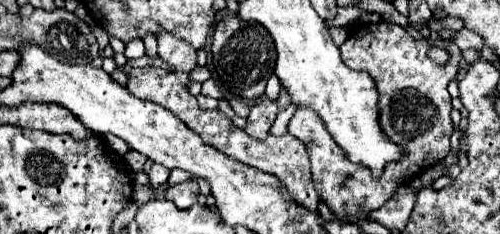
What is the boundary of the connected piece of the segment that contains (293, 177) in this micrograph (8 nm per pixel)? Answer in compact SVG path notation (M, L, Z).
M160 33L158 37L158 55L168 61L174 67L174 73L158 69L158 67L146 67L146 69L130 69L130 83L128 89L132 95L140 99L148 99L156 105L162 105L164 109L172 111L176 117L180 117L192 131L196 131L204 141L208 141L212 147L220 149L224 155L242 161L250 167L256 167L260 171L272 173L280 179L284 189L304 205L306 209L316 211L318 207L318 193L314 189L314 181L310 177L310 161L308 161L308 151L304 149L302 141L296 141L290 133L284 137L272 137L268 135L264 141L256 141L252 137L246 137L246 133L238 127L232 125L232 121L218 109L204 111L198 107L196 97L192 97L186 89L186 83L190 81L190 71L196 67L196 49L188 41L180 41L176 37L168 37L168 33Z

